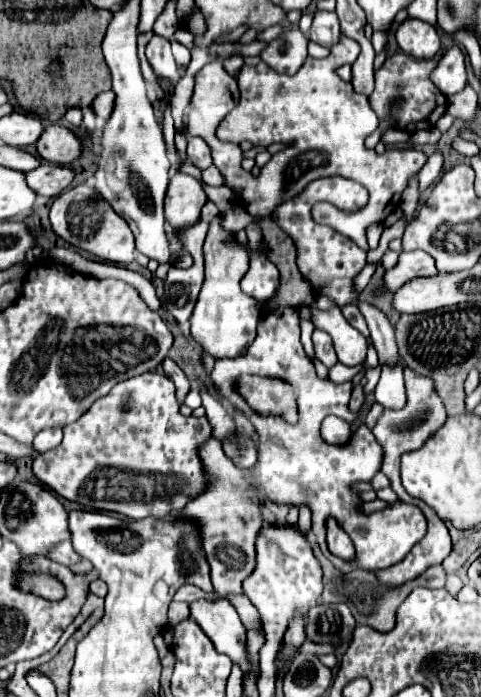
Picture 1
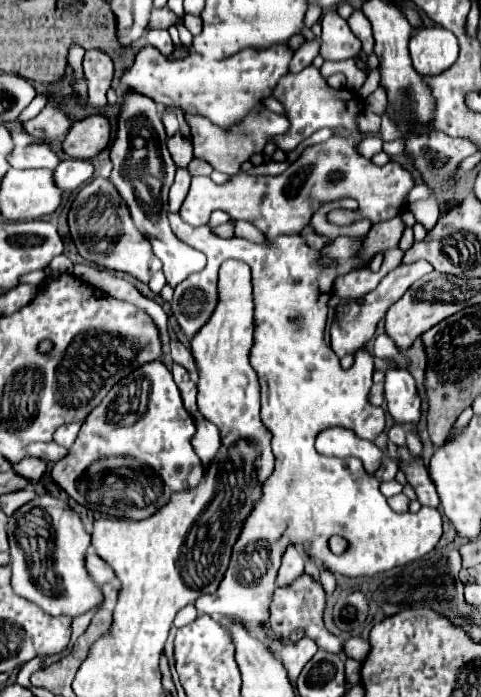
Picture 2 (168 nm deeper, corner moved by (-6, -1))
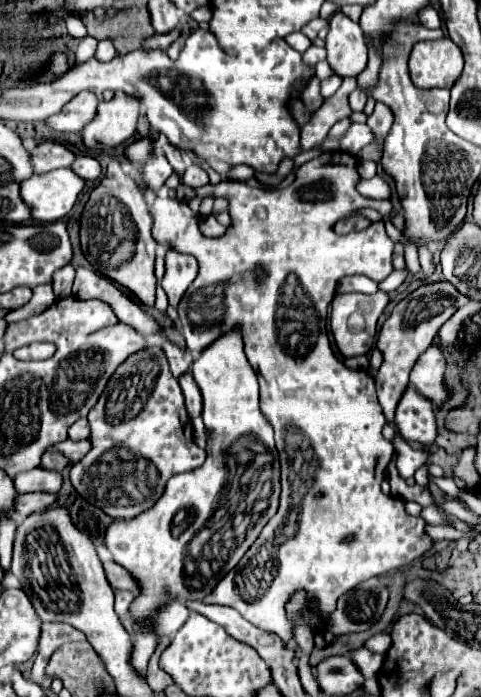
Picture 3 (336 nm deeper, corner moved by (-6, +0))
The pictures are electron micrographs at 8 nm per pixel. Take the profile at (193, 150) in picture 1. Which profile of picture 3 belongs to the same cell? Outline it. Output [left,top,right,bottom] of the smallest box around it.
[183,165,209,189]

